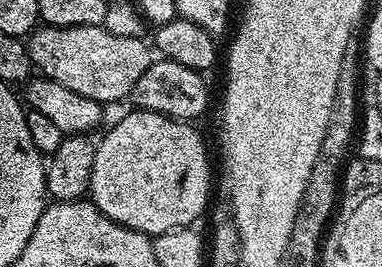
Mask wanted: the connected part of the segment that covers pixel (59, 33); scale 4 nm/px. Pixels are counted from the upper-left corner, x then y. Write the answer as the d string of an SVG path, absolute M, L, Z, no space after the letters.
M76 25L75 27L39 26L29 36L30 61L45 78L60 81L64 89L73 89L92 97L92 101L109 105L117 99L125 100L140 81L144 69L152 62L152 47L146 39L116 37L104 25Z

